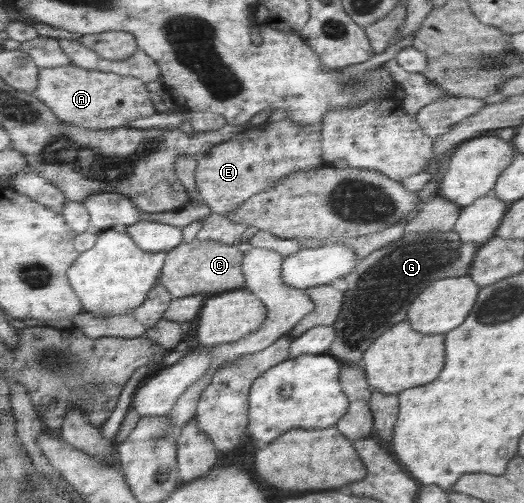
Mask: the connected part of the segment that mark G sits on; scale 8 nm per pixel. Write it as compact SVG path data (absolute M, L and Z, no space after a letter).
M453 229L448 232L410 232L360 260L358 267L352 270L352 274L344 277L347 282L352 280L356 284L352 288L348 288L348 292L346 292L348 294L348 306L343 306L343 309L340 310L340 322L335 322L333 325L336 336L333 338L328 354L343 362L358 365L364 370L363 354L370 344L392 326L406 320L408 310L411 308L410 302L418 297L432 282L444 278L469 275L476 251L480 248L481 244L476 242L462 242L458 233L454 232Z

